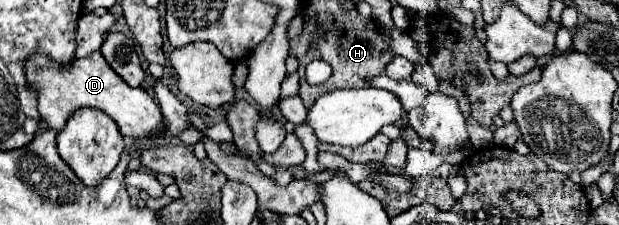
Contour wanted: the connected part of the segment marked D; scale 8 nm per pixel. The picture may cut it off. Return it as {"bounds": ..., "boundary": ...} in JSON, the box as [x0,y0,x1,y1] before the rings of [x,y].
{"bounds":[26,50,164,142],"boundary":[[[100,50],[64,68],[60,68],[54,60],[48,60],[46,56],[30,56],[26,64],[26,76],[28,82],[38,88],[38,110],[42,120],[58,132],[66,126],[68,118],[80,108],[102,110],[118,124],[120,134],[132,140],[144,142],[152,136],[160,138],[164,132],[164,114],[160,106],[154,102],[154,98],[146,94],[142,88],[132,88],[120,76],[116,76],[116,72],[104,60]]]}

